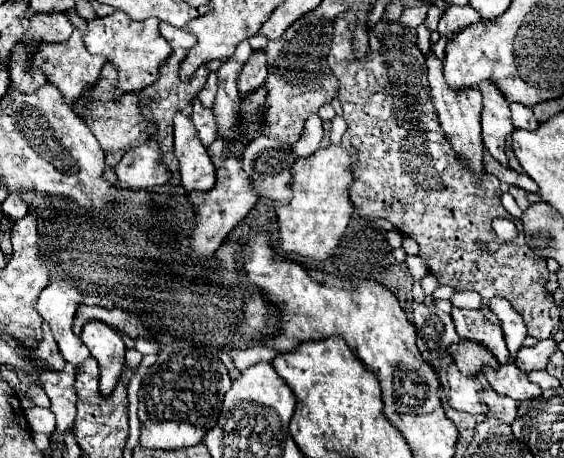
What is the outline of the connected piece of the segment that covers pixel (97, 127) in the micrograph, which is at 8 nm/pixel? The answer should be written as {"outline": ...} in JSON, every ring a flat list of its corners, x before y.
{"outline":[[107,62,105,66,103,66,103,70,101,70,101,76,99,76,99,80,95,82,95,86,93,86,93,90,91,90,91,104,89,104,89,110,83,110,81,106,77,106,77,112,81,112,81,116,85,118,85,122,87,122,87,126,89,126,89,130,95,134,95,138,99,140,99,144,101,144,101,148,105,150,105,154,107,154,107,172,105,172,105,178,109,178,109,180,117,180,117,176,115,176,115,172,113,172,113,168,115,168,115,164,123,158,123,154,129,150,129,148,133,148,133,146,139,146,141,142,145,142,147,138,145,136,149,136,151,132,147,132,149,130,149,124,153,124,153,122,145,122,143,120,143,116,141,116,141,112,139,112,139,98,137,98,137,94,135,92,127,92,127,94,123,94,119,100,115,100,115,80,119,78,119,72,117,72,117,66,115,64,111,64,111,62]]}

